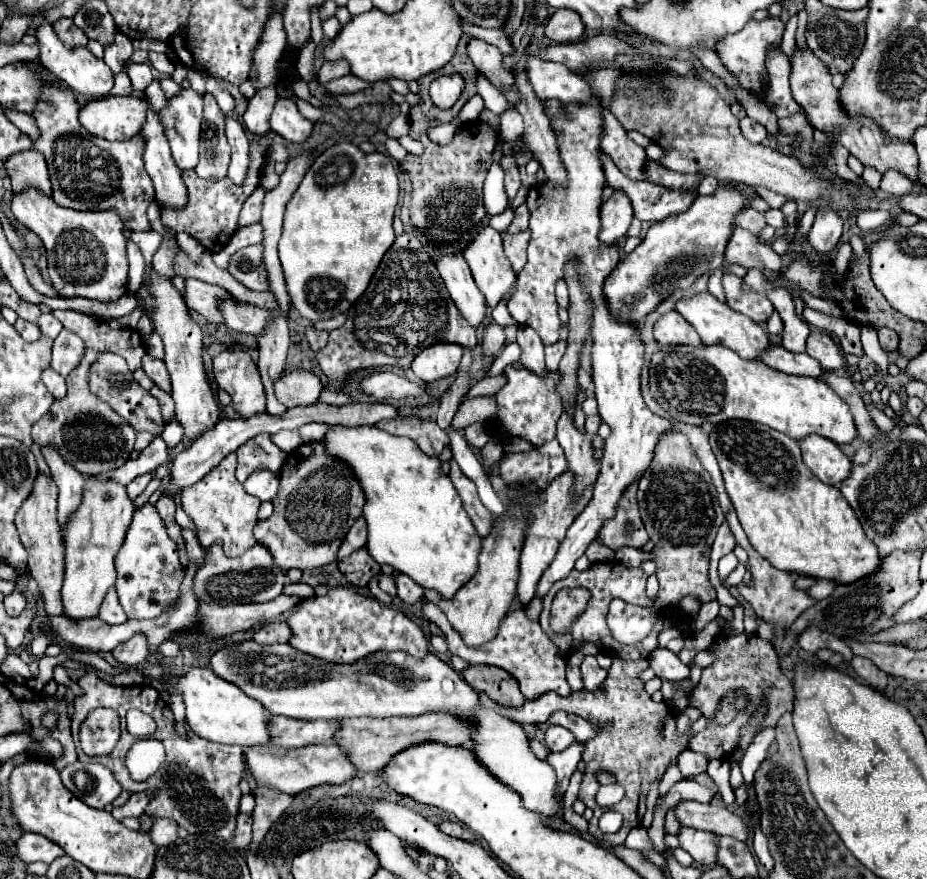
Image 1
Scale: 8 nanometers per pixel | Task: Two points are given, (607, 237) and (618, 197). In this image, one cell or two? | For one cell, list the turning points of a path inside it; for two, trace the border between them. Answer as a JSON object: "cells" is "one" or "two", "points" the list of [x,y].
{"cells":"one","points":[[619,227]]}

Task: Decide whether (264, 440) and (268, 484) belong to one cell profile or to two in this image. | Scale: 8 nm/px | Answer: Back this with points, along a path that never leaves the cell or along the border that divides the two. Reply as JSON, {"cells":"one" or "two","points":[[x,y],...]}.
{"cells":"two","points":[[243,484],[256,469],[267,469],[279,474]]}

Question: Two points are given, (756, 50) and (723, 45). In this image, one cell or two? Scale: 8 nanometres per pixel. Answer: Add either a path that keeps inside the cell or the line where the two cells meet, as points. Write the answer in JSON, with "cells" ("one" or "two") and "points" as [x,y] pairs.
{"cells":"one","points":[[739,50]]}

